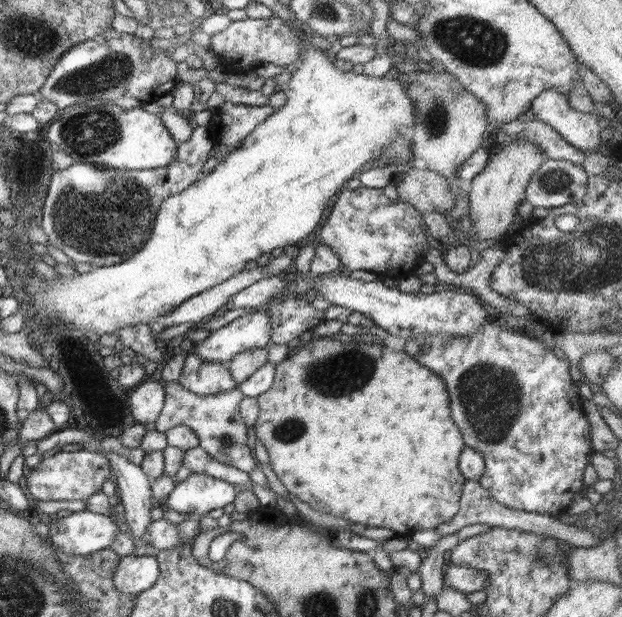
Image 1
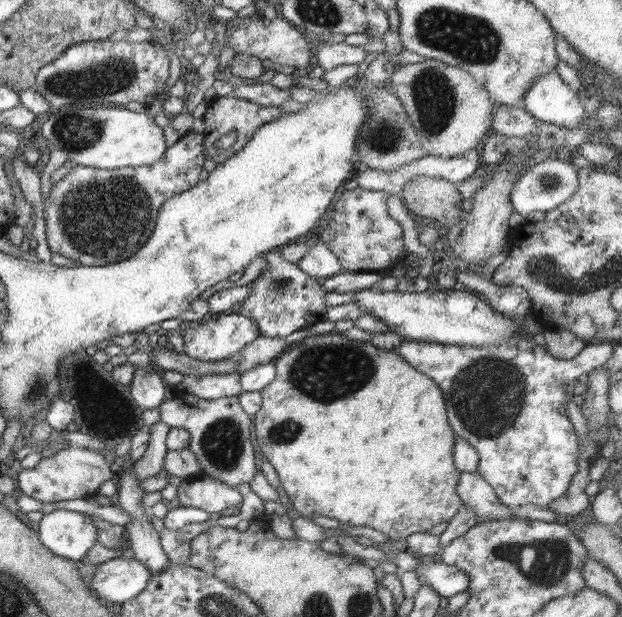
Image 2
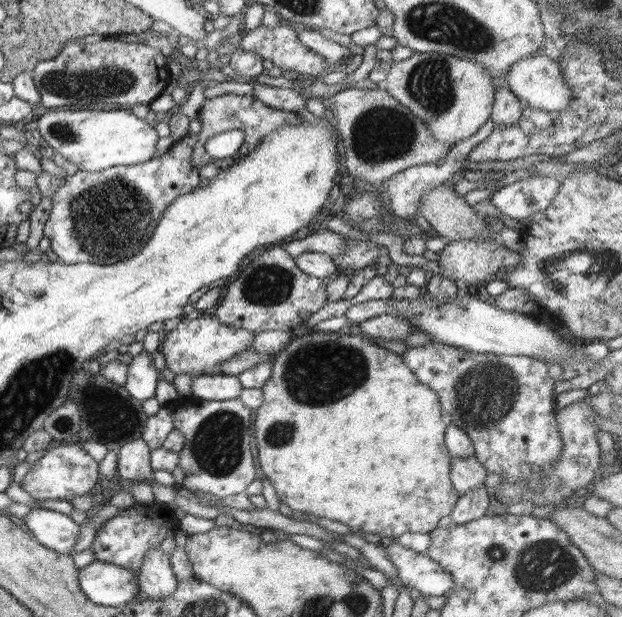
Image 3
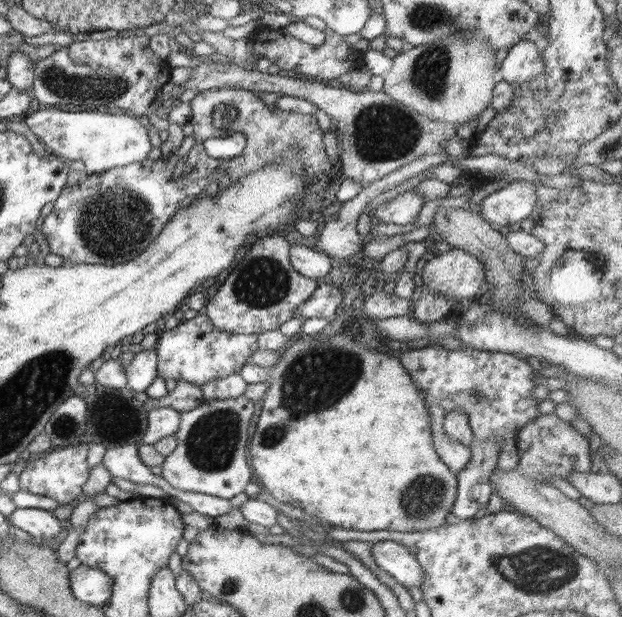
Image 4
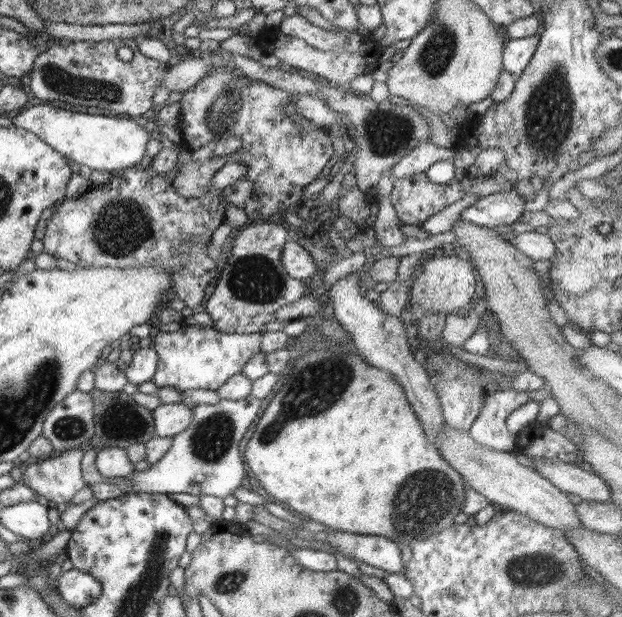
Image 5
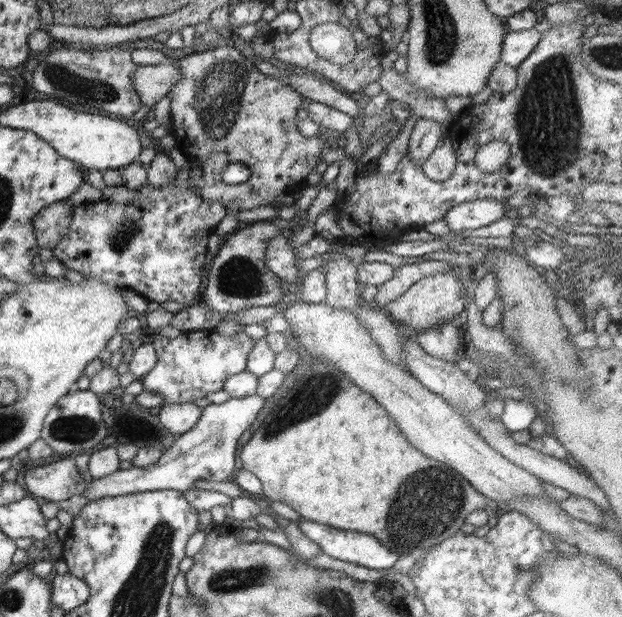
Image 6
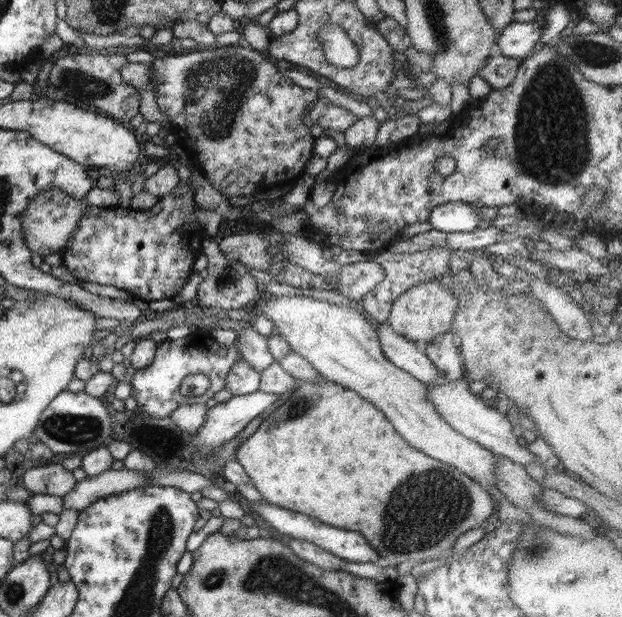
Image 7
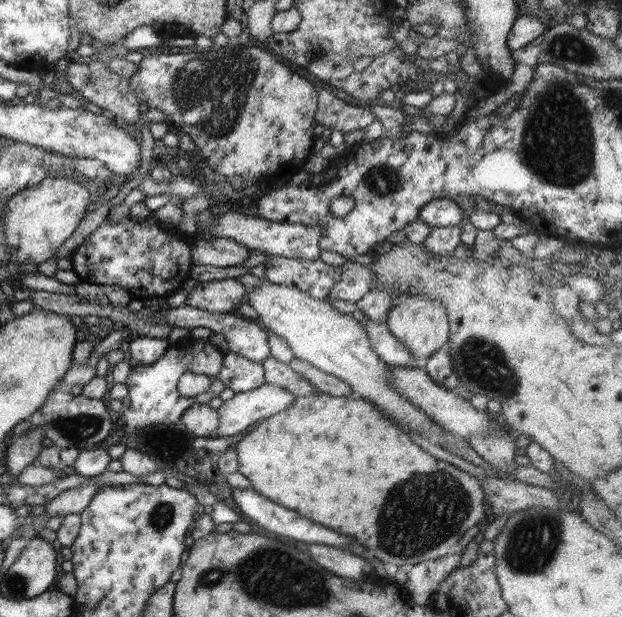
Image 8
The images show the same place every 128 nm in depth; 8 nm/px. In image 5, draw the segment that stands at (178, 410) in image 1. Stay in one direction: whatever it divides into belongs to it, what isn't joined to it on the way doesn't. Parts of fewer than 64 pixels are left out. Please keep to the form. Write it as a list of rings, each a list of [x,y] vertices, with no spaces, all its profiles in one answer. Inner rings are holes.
[[[253,395],[242,400],[220,400],[216,404],[199,405],[192,409],[189,426],[173,437],[170,451],[149,470],[136,472],[122,479],[122,492],[167,494],[188,492],[218,498],[232,496],[234,490],[246,483],[249,475],[242,449],[244,436],[263,414],[266,400]]]

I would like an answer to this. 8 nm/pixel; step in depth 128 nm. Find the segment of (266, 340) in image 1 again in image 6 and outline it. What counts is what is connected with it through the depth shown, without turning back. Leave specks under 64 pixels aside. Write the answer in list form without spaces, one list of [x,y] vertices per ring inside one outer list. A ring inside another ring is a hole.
[[[212,329],[181,332],[176,338],[154,335],[156,366],[140,378],[144,390],[154,392],[165,399],[165,404],[193,403],[196,399],[206,398],[209,392],[223,390],[226,381],[234,374],[246,371],[249,352],[254,348],[256,339],[244,331],[234,337],[224,336]]]

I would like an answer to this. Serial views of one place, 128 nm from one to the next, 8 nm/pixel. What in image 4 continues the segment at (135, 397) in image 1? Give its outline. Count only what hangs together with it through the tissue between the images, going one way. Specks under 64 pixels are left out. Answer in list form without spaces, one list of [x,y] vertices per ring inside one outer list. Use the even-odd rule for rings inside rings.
[[[155,350],[137,352],[133,360],[125,367],[127,388],[133,392],[146,392],[157,374],[157,354]]]

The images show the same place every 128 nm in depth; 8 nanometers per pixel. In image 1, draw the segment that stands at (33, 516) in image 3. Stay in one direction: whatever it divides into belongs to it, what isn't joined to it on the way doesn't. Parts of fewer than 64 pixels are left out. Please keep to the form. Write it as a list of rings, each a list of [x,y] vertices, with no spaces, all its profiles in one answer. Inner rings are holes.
[[[88,510],[53,517],[49,526],[50,533],[46,538],[49,538],[56,547],[60,547],[64,553],[72,555],[87,555],[108,549],[119,534],[118,524],[112,517]]]

